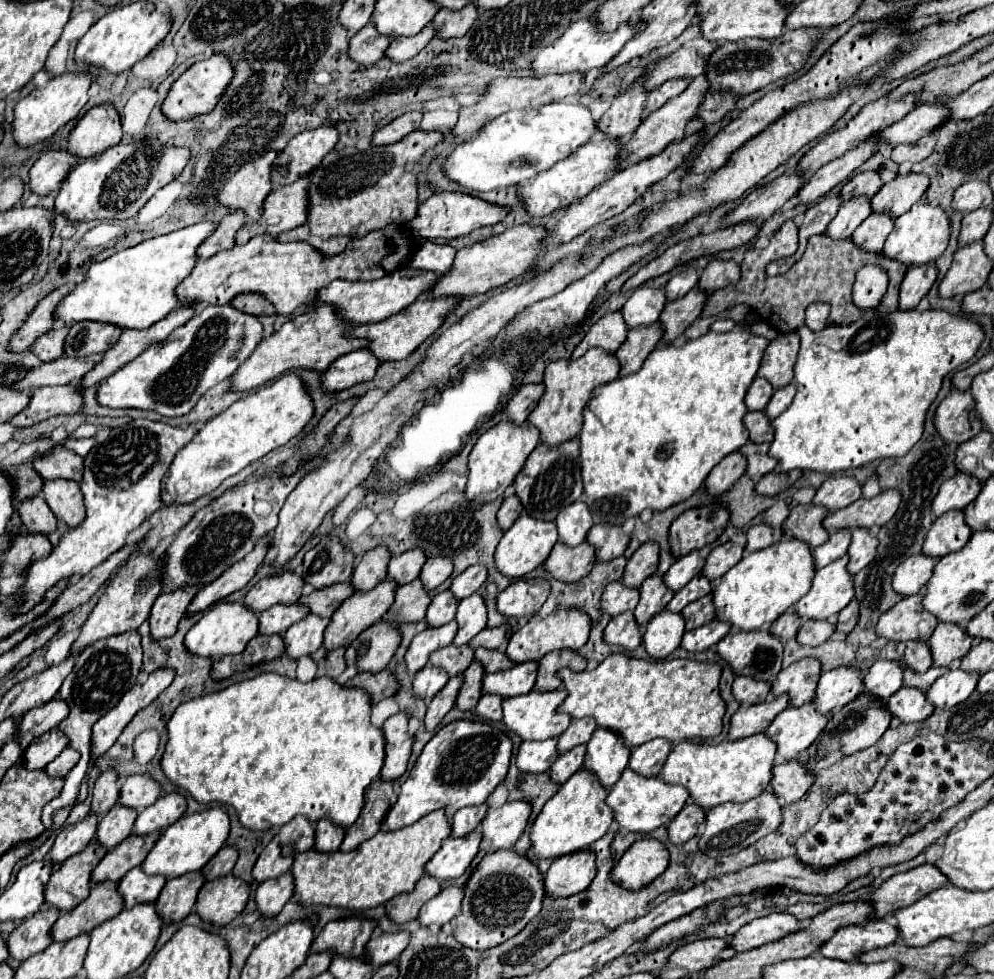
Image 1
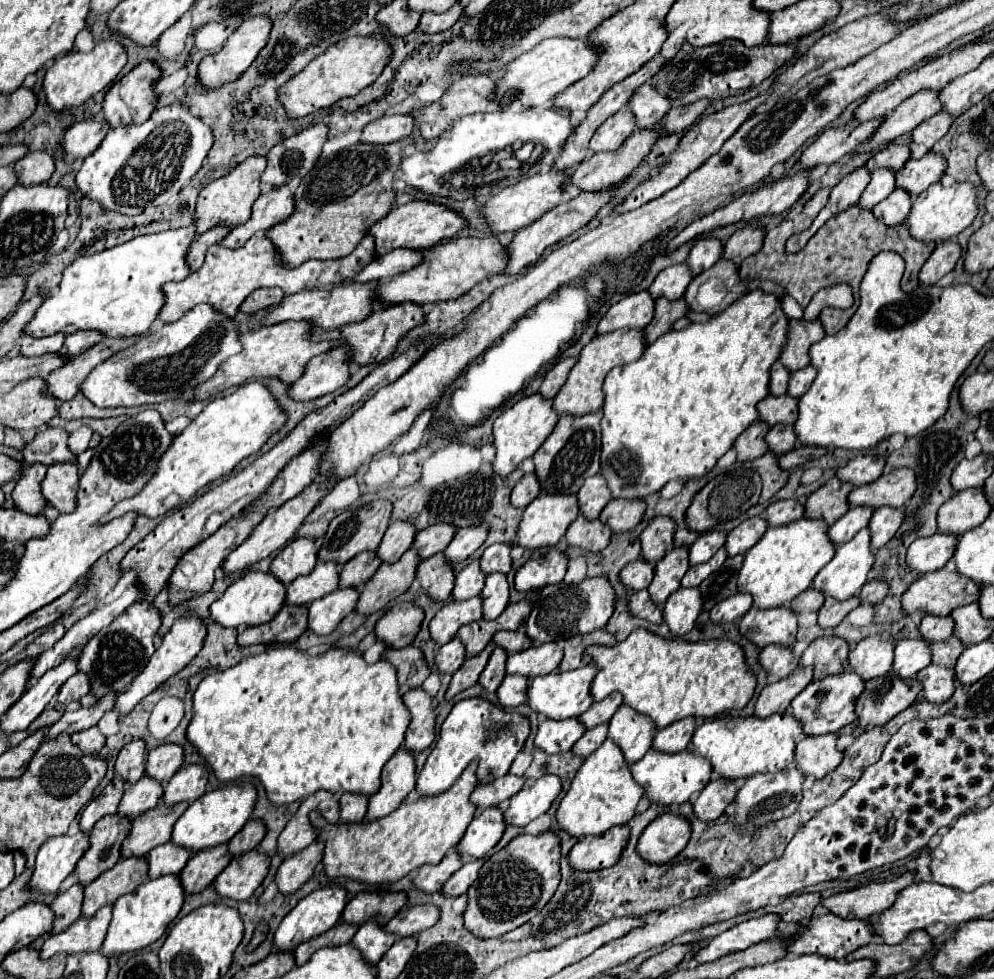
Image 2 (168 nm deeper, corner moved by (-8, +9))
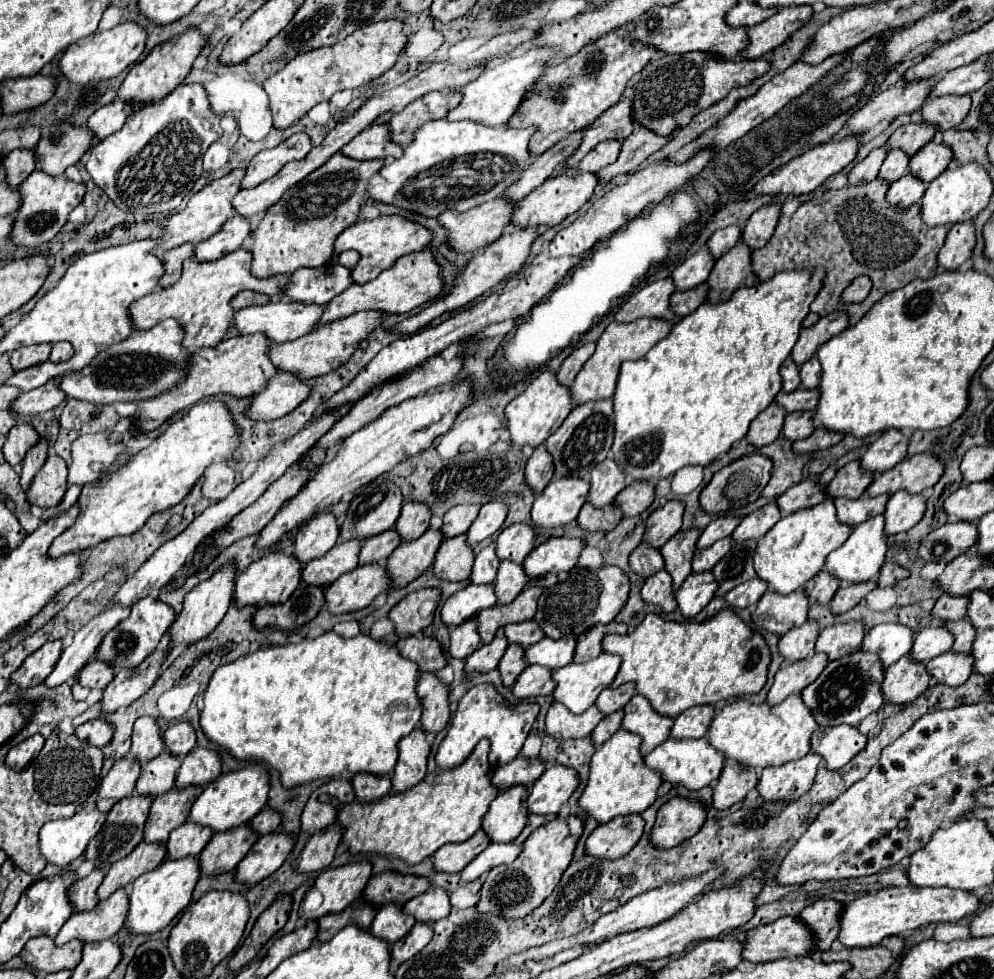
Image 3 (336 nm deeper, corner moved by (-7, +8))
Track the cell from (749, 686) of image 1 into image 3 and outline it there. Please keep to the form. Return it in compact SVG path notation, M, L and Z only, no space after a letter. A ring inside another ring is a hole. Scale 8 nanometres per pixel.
M806 621L800 627L790 629L788 633L784 633L780 637L780 653L788 659L788 661L798 661L798 659L806 659L808 655L812 655L816 639L820 635L818 623L816 621Z

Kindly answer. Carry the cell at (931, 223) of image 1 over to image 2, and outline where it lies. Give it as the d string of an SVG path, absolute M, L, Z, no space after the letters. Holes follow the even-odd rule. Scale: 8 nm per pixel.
M961 182L961 184L953 184L949 188L945 188L941 184L929 186L923 194L919 194L913 200L911 212L909 212L907 220L905 220L905 224L909 228L909 234L915 240L921 240L921 242L945 242L945 240L955 238L977 216L975 198L977 198L977 192L975 192L973 184Z

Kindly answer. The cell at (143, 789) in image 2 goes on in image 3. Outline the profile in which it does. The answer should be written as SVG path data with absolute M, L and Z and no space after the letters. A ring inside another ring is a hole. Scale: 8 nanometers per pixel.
M162 751L158 757L144 761L136 783L136 793L156 797L164 791L170 791L174 787L178 767L180 759L174 757L170 751Z

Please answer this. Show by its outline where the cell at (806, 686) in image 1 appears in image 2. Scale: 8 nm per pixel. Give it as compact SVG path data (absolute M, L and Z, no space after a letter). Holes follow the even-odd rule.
M817 638L801 656L799 666L813 666L813 680L821 680L831 674L839 674L845 668L849 646L841 638Z

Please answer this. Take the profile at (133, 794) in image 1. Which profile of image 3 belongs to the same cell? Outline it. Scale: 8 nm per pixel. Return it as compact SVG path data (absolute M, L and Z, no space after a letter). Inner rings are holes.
M178 721L166 729L164 743L166 751L170 751L176 757L182 757L196 747L196 729L188 721Z

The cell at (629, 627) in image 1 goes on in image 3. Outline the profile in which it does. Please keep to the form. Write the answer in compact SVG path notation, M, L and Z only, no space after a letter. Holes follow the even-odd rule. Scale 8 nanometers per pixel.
M662 569L646 579L646 583L642 587L642 599L646 603L658 605L664 613L670 613L676 609L676 597L674 597L672 579L670 579L668 571Z

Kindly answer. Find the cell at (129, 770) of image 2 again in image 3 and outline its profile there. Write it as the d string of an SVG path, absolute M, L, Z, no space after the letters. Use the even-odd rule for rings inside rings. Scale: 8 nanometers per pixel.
M140 717L134 723L134 733L132 733L132 753L136 753L136 759L148 761L164 749L164 739L162 731L156 725L156 719L152 717Z

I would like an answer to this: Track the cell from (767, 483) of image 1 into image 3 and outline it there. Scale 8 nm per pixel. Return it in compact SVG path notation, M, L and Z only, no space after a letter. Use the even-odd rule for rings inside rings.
M820 427L820 429L816 429L810 437L796 441L796 443L794 443L794 451L800 451L800 453L822 451L822 449L828 449L828 447L836 445L840 439L842 439L840 433L834 433L834 431L828 431L828 429Z

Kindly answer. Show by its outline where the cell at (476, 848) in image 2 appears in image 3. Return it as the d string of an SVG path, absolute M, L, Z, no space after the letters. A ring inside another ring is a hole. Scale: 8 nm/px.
M514 785L504 789L490 805L490 811L484 815L482 829L490 835L492 843L508 843L514 841L522 829L528 825L528 809L526 809L528 789L522 785Z

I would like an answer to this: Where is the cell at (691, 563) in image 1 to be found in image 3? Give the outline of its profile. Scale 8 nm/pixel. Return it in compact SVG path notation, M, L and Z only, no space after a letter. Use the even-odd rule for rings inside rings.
M718 517L714 519L702 533L702 537L698 539L698 549L704 549L704 547L710 547L714 541L722 539L722 537L728 537L734 533L734 529L740 525L740 517Z

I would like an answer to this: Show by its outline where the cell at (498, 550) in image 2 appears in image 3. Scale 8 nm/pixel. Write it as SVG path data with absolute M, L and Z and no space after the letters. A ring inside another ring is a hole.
M514 523L506 527L496 539L500 559L512 559L522 563L528 557L528 553L534 549L534 539L536 539L536 531L532 525Z

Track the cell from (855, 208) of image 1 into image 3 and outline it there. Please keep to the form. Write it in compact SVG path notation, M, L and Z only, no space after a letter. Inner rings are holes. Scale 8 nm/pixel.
M892 149L888 151L888 157L880 167L880 177L888 179L888 183L894 183L908 171L908 163L910 163L910 157L902 149Z

